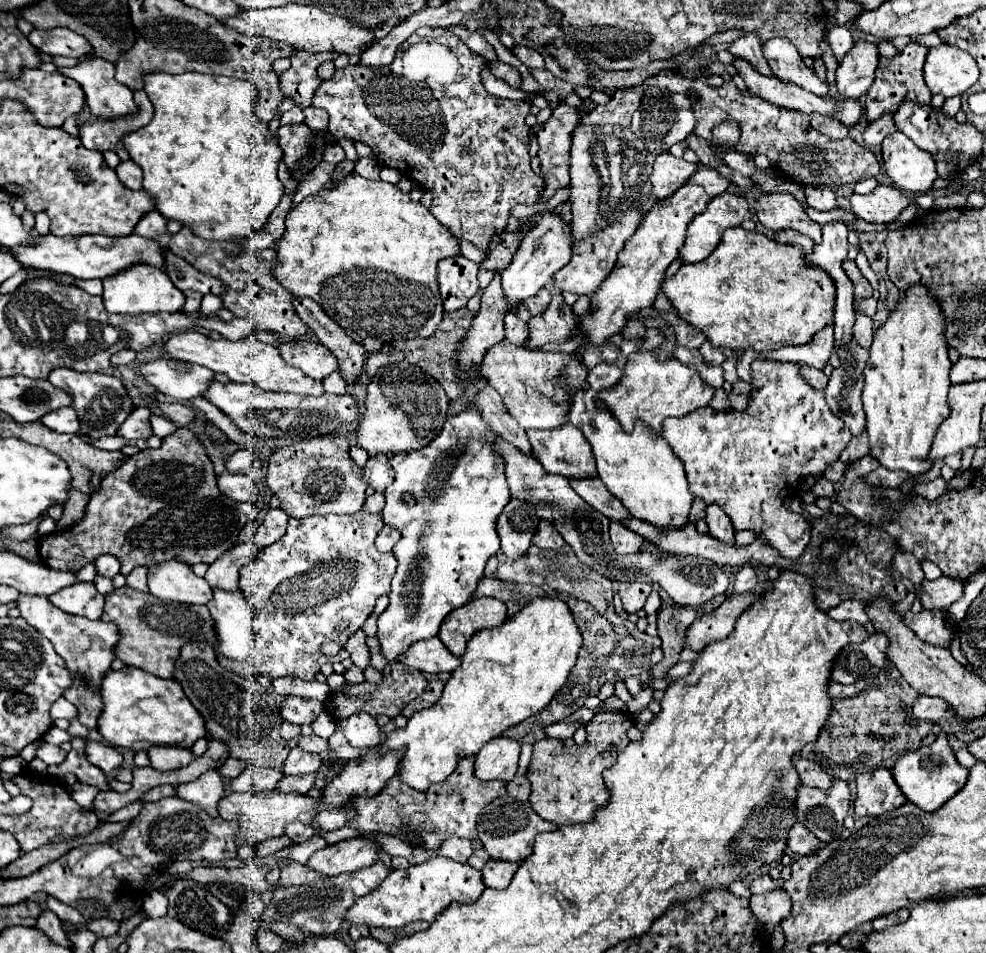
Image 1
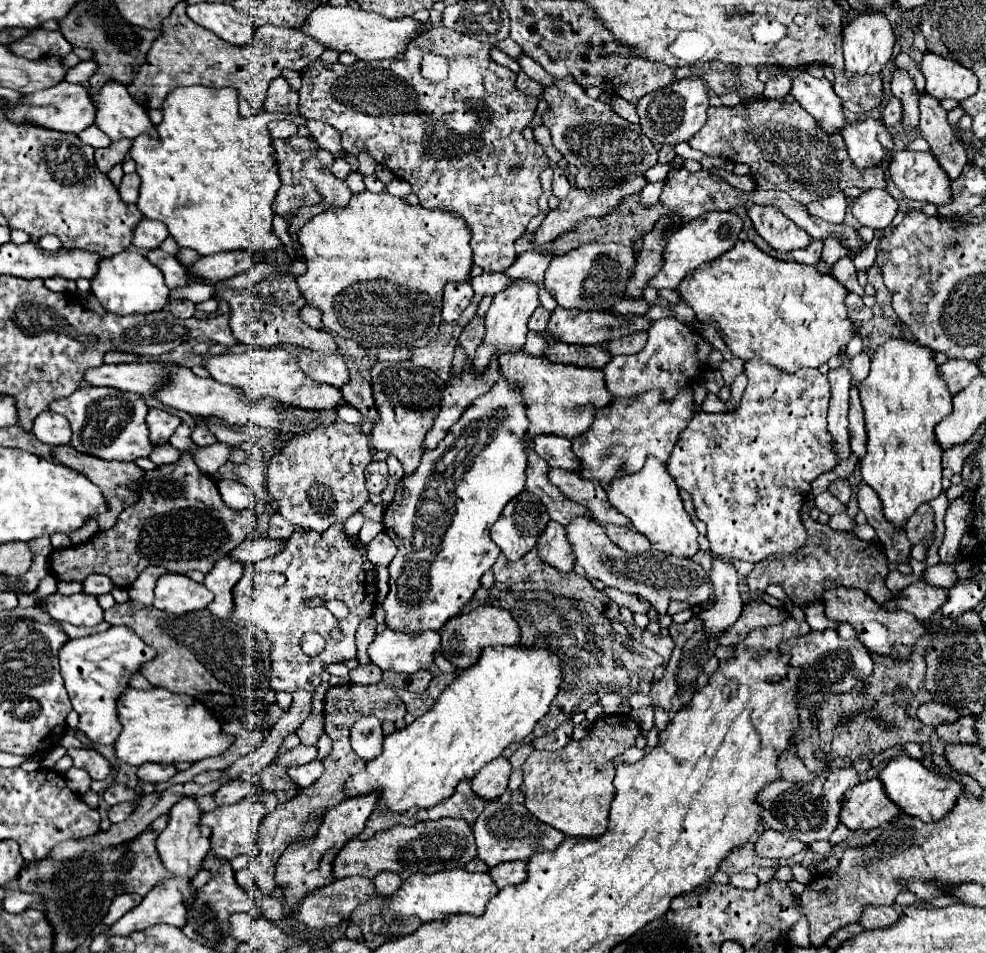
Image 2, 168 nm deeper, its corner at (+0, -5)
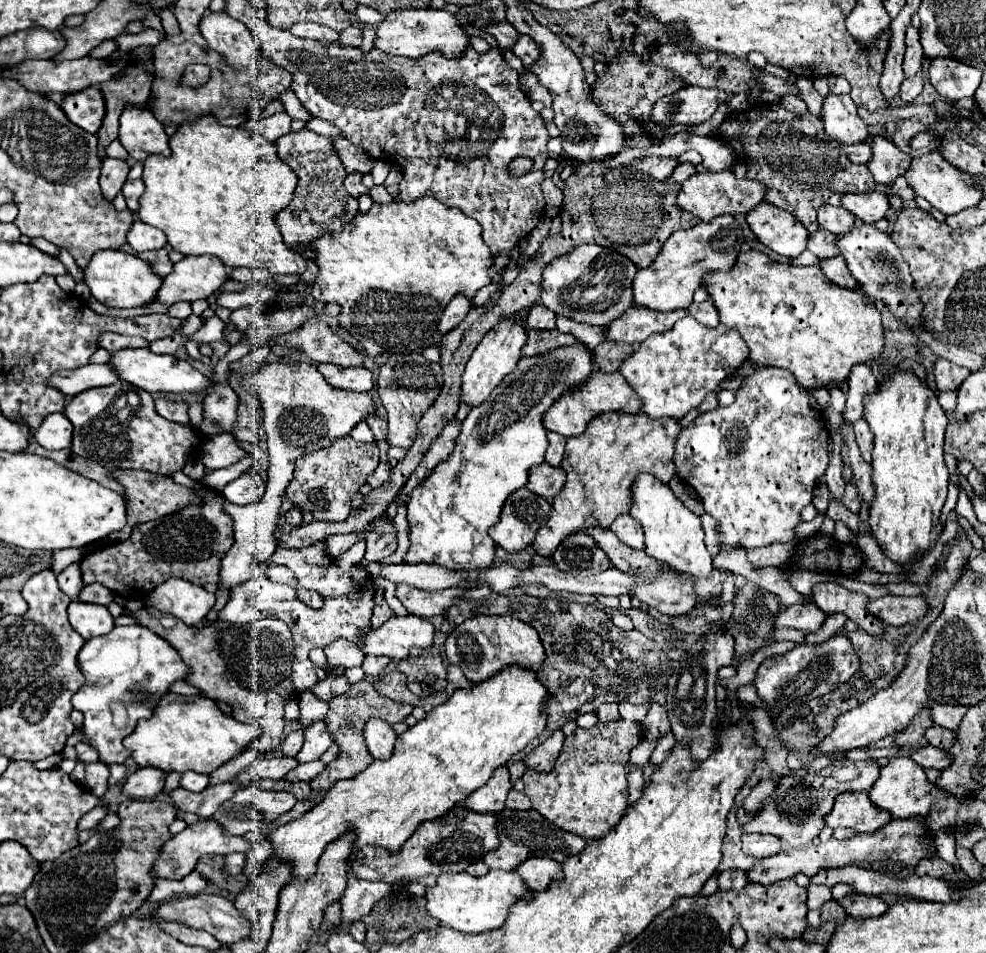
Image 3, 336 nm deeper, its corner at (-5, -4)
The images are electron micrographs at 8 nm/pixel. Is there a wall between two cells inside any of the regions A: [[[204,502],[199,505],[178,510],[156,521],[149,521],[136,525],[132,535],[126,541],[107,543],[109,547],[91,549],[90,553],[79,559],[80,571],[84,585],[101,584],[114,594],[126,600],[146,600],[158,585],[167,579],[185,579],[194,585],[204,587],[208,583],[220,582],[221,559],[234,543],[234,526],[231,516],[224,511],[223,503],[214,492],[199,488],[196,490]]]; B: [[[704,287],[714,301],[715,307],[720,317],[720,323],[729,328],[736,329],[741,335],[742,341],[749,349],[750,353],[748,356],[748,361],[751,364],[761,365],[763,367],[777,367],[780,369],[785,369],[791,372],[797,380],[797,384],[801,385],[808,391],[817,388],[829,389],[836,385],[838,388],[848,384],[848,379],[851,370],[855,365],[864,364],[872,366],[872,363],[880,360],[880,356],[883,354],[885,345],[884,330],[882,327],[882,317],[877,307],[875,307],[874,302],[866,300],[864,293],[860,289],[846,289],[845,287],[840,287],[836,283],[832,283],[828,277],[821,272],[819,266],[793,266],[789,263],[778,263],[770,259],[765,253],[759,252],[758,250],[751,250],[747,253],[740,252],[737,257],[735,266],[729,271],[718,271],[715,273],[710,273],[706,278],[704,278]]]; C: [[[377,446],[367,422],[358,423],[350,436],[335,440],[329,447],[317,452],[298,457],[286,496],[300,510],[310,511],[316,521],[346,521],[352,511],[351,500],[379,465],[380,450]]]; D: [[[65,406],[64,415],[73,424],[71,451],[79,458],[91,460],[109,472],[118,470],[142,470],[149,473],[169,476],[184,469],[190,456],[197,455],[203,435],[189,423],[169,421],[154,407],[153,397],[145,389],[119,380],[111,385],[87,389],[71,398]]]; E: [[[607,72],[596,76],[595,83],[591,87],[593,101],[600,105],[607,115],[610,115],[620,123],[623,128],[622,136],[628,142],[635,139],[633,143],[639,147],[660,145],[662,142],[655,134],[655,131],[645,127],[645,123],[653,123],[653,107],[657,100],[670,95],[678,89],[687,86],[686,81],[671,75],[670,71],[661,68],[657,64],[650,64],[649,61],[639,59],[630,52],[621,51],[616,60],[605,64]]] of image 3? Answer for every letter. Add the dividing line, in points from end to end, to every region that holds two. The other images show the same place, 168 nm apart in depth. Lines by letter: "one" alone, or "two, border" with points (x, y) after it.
A: one
B: one
C: two, border (349, 436), (360, 442), (373, 442)
D: one
E: one

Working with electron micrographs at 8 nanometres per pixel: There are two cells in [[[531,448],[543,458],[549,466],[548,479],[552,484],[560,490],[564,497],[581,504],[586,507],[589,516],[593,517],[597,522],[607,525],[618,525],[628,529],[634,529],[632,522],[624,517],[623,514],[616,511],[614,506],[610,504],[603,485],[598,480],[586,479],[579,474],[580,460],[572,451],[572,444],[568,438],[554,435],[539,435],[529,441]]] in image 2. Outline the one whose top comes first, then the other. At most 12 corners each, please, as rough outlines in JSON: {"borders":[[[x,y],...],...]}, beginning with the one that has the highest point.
{"borders":[[[539,435],[531,448],[549,468],[577,472],[568,438]],[[549,468],[564,497],[585,506],[603,527],[634,529],[610,504],[600,481],[579,471]]]}

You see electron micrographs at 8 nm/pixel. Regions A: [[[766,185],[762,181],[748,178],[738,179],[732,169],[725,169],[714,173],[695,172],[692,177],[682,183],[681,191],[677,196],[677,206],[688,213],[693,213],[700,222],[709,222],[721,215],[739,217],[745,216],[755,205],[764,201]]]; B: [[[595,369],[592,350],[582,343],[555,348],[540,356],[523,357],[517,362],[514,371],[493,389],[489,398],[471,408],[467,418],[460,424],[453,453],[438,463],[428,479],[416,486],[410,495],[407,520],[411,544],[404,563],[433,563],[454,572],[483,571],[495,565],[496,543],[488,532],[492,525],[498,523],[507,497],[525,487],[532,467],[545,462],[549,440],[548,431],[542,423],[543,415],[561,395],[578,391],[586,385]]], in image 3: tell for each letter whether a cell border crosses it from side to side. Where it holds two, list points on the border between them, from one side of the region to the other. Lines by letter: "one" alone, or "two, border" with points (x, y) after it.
A: one
B: one

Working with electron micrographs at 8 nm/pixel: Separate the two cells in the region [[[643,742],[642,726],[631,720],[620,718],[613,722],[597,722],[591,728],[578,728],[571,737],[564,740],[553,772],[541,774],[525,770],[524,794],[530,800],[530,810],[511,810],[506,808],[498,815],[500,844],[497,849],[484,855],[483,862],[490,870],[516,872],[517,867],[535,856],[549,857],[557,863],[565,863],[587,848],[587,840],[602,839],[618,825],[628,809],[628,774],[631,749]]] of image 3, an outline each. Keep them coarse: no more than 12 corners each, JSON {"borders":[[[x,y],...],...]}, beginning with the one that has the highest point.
{"borders":[[[623,718],[565,738],[553,772],[525,770],[531,809],[585,840],[628,809]],[[506,808],[500,844],[483,862],[516,872],[535,856],[562,864],[583,853],[583,837],[532,809]]]}

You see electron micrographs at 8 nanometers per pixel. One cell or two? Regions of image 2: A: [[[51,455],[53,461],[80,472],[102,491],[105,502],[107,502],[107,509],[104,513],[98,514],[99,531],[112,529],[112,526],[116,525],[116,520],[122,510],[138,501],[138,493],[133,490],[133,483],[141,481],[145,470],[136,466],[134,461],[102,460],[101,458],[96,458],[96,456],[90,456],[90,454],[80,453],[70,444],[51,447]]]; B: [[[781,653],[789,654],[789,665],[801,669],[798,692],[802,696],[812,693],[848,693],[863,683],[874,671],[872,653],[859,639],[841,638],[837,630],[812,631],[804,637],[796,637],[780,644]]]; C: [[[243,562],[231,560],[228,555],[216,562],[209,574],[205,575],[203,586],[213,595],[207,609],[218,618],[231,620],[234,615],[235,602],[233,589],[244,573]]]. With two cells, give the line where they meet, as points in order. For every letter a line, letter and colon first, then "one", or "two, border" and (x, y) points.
A: one
B: one
C: one

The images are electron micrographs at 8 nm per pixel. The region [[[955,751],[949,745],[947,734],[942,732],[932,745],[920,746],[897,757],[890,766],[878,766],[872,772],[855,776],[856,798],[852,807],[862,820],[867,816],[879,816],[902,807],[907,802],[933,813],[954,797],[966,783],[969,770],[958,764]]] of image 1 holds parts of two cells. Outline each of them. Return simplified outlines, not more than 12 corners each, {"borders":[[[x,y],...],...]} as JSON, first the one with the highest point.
{"borders":[[[942,732],[897,757],[907,802],[933,813],[966,783]],[[890,766],[855,776],[861,820],[907,803]]]}

